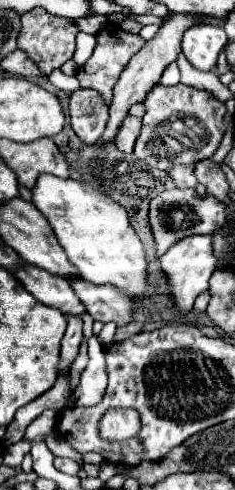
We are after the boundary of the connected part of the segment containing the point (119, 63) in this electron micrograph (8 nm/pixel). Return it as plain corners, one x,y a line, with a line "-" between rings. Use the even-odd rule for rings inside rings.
106,26
98,32
98,44
88,62
78,70
76,78
82,88
96,88
104,102
112,100
112,86
120,72
142,46
144,38
126,34
118,26

